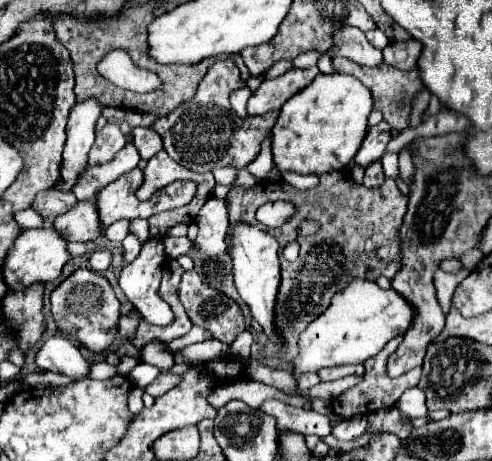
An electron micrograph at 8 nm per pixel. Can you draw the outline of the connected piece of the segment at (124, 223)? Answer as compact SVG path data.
M117 220L115 224L111 224L107 230L105 230L105 236L109 238L109 240L117 240L117 242L121 242L127 234L129 234L129 220Z

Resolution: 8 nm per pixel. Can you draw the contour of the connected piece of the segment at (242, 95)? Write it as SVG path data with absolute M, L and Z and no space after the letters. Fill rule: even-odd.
M245 86L245 88L241 88L241 90L237 90L237 92L233 92L233 96L231 96L231 106L233 106L233 110L243 118L243 116L247 116L247 98L251 96L251 90Z

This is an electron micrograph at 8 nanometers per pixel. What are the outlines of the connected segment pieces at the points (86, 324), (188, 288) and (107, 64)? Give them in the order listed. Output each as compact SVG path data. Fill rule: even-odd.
M79 268L51 292L51 312L61 334L65 334L71 340L77 340L83 348L99 354L109 350L109 346L115 342L115 326L121 316L121 302L117 300L105 276L99 276L87 268ZM87 286L89 290L93 286L93 294L87 294Z
M195 270L183 274L177 294L179 294L179 300L185 306L185 312L189 314L191 322L195 326L201 326L201 328L209 330L213 334L213 338L217 338L217 340L221 340L225 344L231 344L245 330L245 316L243 316L241 308L237 306L237 302L231 300L229 296L225 296L223 292L213 290L207 284L203 284Z
M121 48L105 54L105 58L97 64L97 70L105 80L113 82L123 90L131 90L131 92L161 90L161 78L155 72L137 66L129 56L129 52Z

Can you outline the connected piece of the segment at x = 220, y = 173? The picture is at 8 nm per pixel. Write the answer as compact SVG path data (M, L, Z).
M227 166L227 168L215 168L213 170L213 176L215 176L215 182L217 184L225 184L225 186L231 186L237 178L237 168L233 166Z

